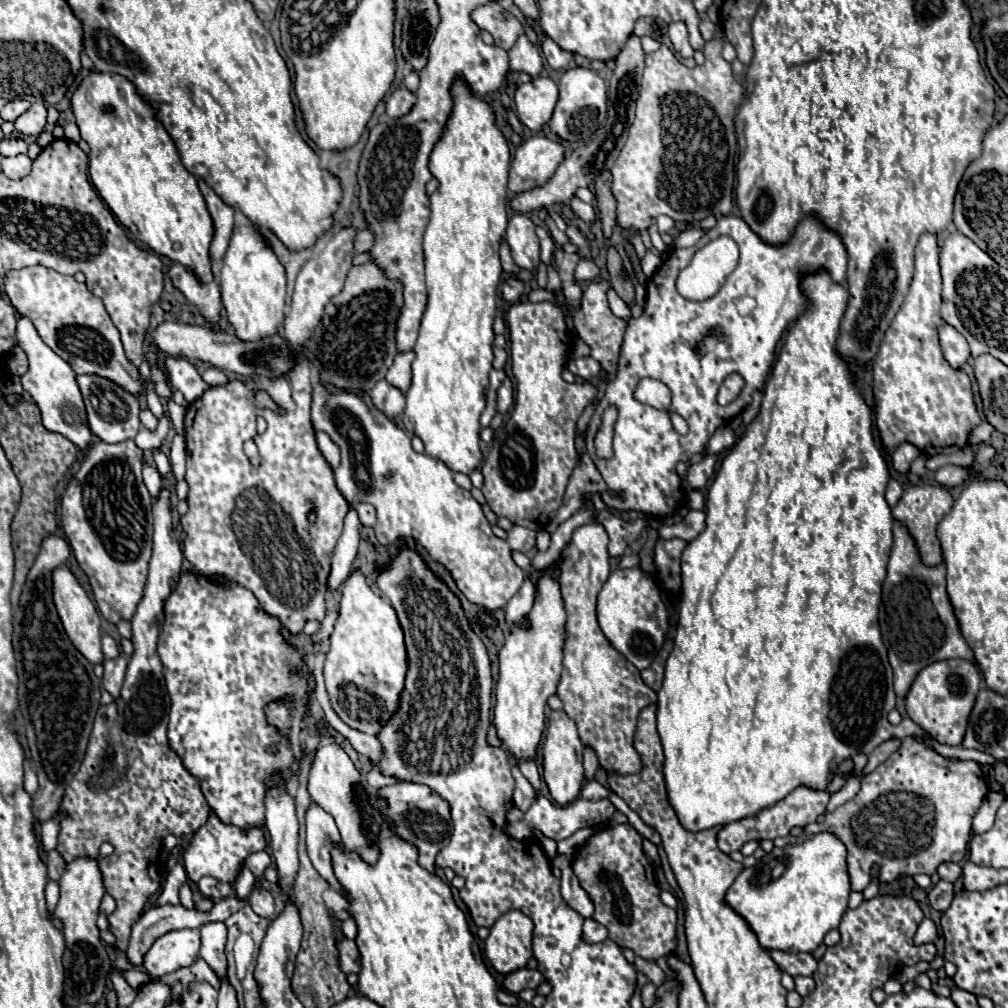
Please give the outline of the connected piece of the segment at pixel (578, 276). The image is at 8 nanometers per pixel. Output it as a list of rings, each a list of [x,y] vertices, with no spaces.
[[[581,258],[577,268],[575,268],[575,280],[577,282],[585,282],[585,280],[593,280],[593,278],[600,277],[600,269],[596,264],[593,264],[593,260],[585,260]]]

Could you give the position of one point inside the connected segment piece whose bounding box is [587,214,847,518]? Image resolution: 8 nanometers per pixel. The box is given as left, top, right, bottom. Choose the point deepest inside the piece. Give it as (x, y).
(691, 347)

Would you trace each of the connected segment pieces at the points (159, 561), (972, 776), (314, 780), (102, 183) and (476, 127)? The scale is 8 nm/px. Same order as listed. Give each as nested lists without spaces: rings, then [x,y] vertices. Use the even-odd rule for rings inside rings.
[[[161,488],[153,500],[153,556],[149,560],[143,598],[131,618],[131,642],[135,650],[127,666],[121,696],[111,706],[99,710],[83,764],[61,802],[69,818],[61,822],[57,850],[67,862],[77,856],[101,860],[105,890],[117,902],[115,912],[109,916],[109,930],[117,938],[115,946],[123,952],[129,944],[131,926],[141,918],[149,898],[159,890],[157,852],[163,838],[167,834],[193,834],[209,816],[209,804],[199,780],[183,766],[167,740],[171,698],[157,654],[163,604],[179,584],[181,562],[183,552],[171,526],[171,496],[167,488]],[[103,842],[115,848],[107,858],[99,858]]]
[[[903,738],[901,748],[893,752],[881,766],[877,766],[869,776],[863,778],[859,794],[845,802],[843,806],[835,808],[833,812],[825,814],[823,822],[807,824],[799,836],[785,836],[773,840],[775,846],[795,844],[805,840],[811,834],[817,834],[821,830],[833,832],[837,838],[843,840],[847,846],[847,868],[851,876],[851,890],[863,890],[869,884],[869,870],[871,864],[877,862],[881,866],[879,880],[881,882],[893,882],[901,874],[935,874],[937,864],[941,862],[961,862],[969,852],[969,840],[971,840],[971,820],[975,812],[979,810],[983,798],[989,792],[987,778],[981,770],[979,762],[973,760],[949,760],[939,756],[935,750],[927,748],[917,738]]]
[[[319,730],[317,738],[319,738],[319,742],[317,742],[313,762],[311,762],[307,790],[313,798],[313,802],[321,804],[335,818],[345,848],[361,852],[361,856],[365,856],[365,860],[369,860],[369,864],[373,864],[373,860],[377,860],[377,846],[369,846],[367,842],[375,840],[377,826],[373,824],[373,834],[365,836],[361,832],[361,816],[357,816],[357,804],[353,804],[353,784],[363,784],[363,780],[361,780],[359,772],[355,770],[353,762],[349,760],[349,756],[345,754],[345,750],[337,744],[337,740],[329,732]]]
[[[91,72],[81,82],[81,86],[71,98],[71,106],[77,126],[81,130],[81,138],[91,148],[89,178],[97,188],[99,196],[115,214],[115,218],[133,234],[135,240],[143,242],[155,254],[167,256],[169,260],[183,264],[203,284],[213,282],[213,260],[209,256],[209,246],[215,232],[213,220],[209,216],[209,210],[205,208],[205,200],[197,186],[197,178],[183,166],[175,142],[161,126],[161,122],[155,120],[153,108],[149,108],[149,104],[145,104],[137,96],[135,86],[129,84],[129,80],[125,80],[123,76],[103,72]]]
[[[457,80],[457,84],[453,86],[453,114],[447,122],[447,130],[443,134],[443,138],[435,144],[433,152],[431,152],[431,158],[429,158],[429,168],[431,168],[431,174],[441,182],[439,190],[435,194],[431,194],[431,220],[429,220],[429,226],[425,230],[425,236],[423,236],[423,252],[425,252],[425,282],[427,282],[427,292],[429,292],[429,298],[427,298],[427,308],[423,312],[423,320],[421,320],[421,330],[419,330],[419,338],[417,338],[417,344],[415,344],[415,360],[413,360],[413,384],[409,388],[409,392],[406,392],[406,408],[403,412],[403,424],[405,424],[408,431],[413,434],[417,434],[423,442],[425,442],[425,452],[441,462],[445,462],[451,470],[455,472],[463,472],[463,474],[469,474],[473,472],[479,462],[481,462],[481,450],[479,450],[479,416],[481,412],[485,410],[485,388],[489,386],[489,372],[491,372],[491,362],[493,362],[493,340],[495,340],[495,334],[493,334],[493,320],[495,320],[495,300],[497,300],[497,284],[499,284],[499,274],[503,272],[501,270],[501,264],[499,264],[499,246],[501,246],[501,240],[505,236],[505,226],[507,226],[507,212],[505,212],[505,206],[507,206],[507,172],[509,172],[509,162],[511,162],[511,156],[509,156],[509,146],[507,146],[507,140],[503,138],[503,134],[497,130],[495,126],[495,116],[493,116],[493,110],[491,106],[473,96],[469,92],[469,88],[465,86],[465,82]]]

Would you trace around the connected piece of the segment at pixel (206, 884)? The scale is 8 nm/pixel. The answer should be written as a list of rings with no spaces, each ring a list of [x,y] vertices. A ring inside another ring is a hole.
[[[211,876],[201,878],[201,880],[197,882],[197,886],[199,886],[201,894],[203,894],[205,898],[209,898],[209,900],[223,900],[223,898],[227,898],[227,896],[233,894],[233,888],[231,888],[229,884],[221,884],[219,880],[215,880],[215,878],[211,878]]]

